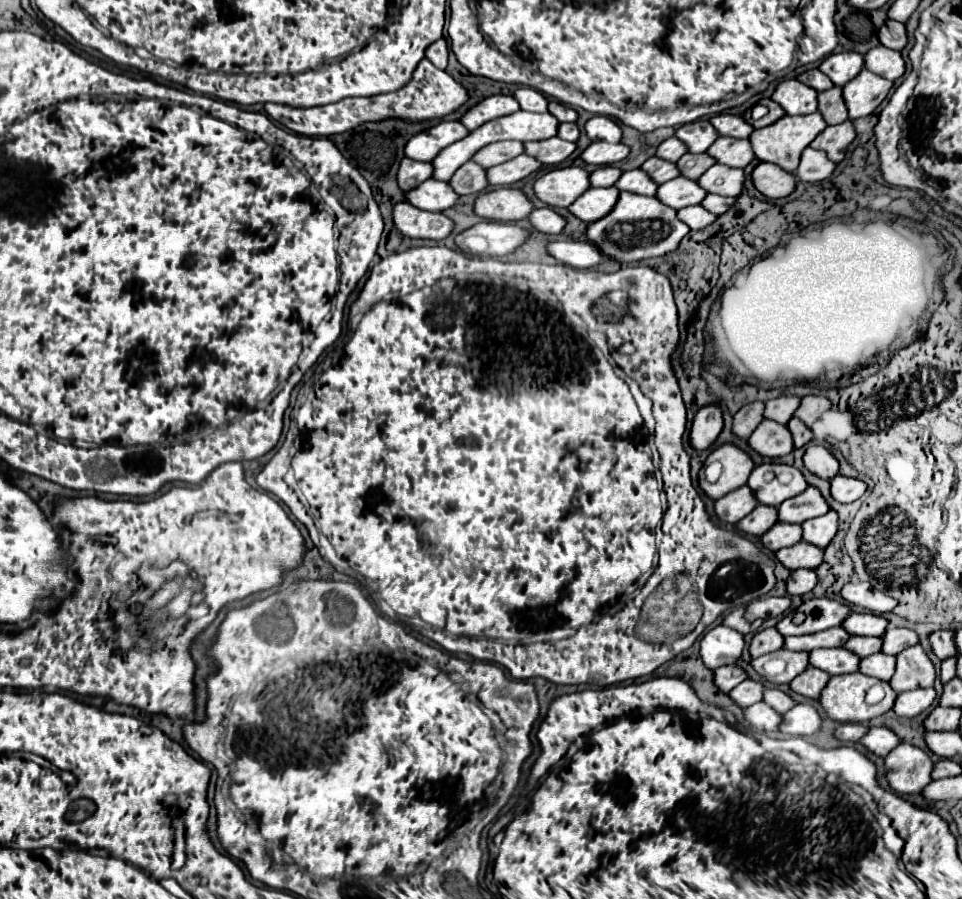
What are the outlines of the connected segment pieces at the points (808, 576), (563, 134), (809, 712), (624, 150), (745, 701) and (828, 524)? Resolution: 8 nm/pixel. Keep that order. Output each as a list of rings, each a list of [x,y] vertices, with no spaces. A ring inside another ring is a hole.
[[[794,570],[788,578],[788,594],[790,596],[802,596],[808,594],[814,586],[818,584],[818,576],[816,570]]]
[[[560,124],[558,136],[560,136],[562,140],[568,140],[568,142],[578,142],[578,138],[580,138],[580,128],[578,128],[576,124]]]
[[[796,704],[784,714],[780,732],[788,736],[812,736],[822,728],[822,718],[810,704]]]
[[[592,142],[584,152],[582,152],[582,160],[586,164],[594,164],[594,166],[610,166],[614,162],[620,162],[624,158],[628,158],[630,148],[626,144],[608,144],[608,142]]]
[[[744,680],[742,684],[738,684],[732,692],[730,692],[730,698],[742,706],[742,708],[748,708],[756,702],[762,700],[762,692],[764,692],[764,684],[758,682],[758,680]]]
[[[830,510],[826,516],[810,518],[802,524],[802,530],[804,530],[802,540],[810,542],[810,544],[816,544],[820,548],[826,548],[838,532],[838,512]]]

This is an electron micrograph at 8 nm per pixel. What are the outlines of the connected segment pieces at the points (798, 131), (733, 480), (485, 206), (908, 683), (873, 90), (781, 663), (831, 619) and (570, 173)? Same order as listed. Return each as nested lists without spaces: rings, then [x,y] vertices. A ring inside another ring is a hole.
[[[806,114],[806,116],[786,116],[780,118],[778,122],[774,122],[774,126],[766,126],[762,130],[754,130],[754,134],[750,136],[750,142],[754,146],[754,154],[760,162],[772,162],[778,164],[780,168],[784,168],[786,172],[794,172],[798,168],[802,150],[810,146],[810,142],[824,132],[828,124],[824,122],[822,114]]]
[[[724,442],[722,446],[714,448],[706,460],[706,466],[712,462],[712,460],[720,460],[722,462],[722,474],[716,482],[708,482],[704,480],[704,476],[700,476],[700,488],[714,500],[722,498],[724,494],[732,492],[734,488],[738,486],[744,486],[750,472],[754,470],[754,462],[752,458],[740,450],[736,444],[732,442]]]
[[[498,188],[480,194],[476,198],[474,210],[478,216],[486,220],[518,222],[518,220],[526,220],[532,214],[534,204],[520,188]]]
[[[920,644],[910,646],[910,650],[902,650],[902,654],[896,656],[896,674],[890,680],[890,686],[896,692],[930,688],[934,686],[934,680],[936,668]]]
[[[862,70],[858,78],[844,86],[844,98],[850,112],[850,118],[864,118],[876,112],[876,108],[890,96],[892,82],[886,78],[872,74],[870,70]]]
[[[786,648],[752,660],[754,670],[772,684],[788,684],[792,678],[804,672],[808,664],[810,664],[808,652],[792,652]]]
[[[812,598],[812,600],[806,600],[798,608],[798,612],[806,614],[806,620],[802,624],[794,624],[796,610],[786,614],[776,624],[778,632],[782,632],[782,636],[814,634],[814,632],[820,632],[820,630],[828,630],[828,628],[840,626],[850,616],[852,610],[846,604],[840,604],[836,600],[830,600],[830,598]]]
[[[576,166],[556,168],[552,172],[546,172],[534,184],[534,192],[542,202],[560,208],[568,208],[588,188],[592,188],[590,174],[584,168]]]

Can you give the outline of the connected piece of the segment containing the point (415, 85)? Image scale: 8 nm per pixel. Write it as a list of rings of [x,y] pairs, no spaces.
[[[426,58],[418,64],[414,70],[412,80],[400,88],[398,92],[382,94],[382,96],[368,96],[368,98],[344,98],[334,104],[316,106],[316,108],[294,108],[286,104],[264,104],[264,110],[280,122],[284,128],[302,134],[302,136],[332,136],[342,134],[348,130],[354,130],[360,124],[366,122],[382,122],[382,120],[406,120],[406,122],[428,122],[428,120],[442,120],[462,108],[468,102],[468,92],[462,84],[458,84],[452,76],[448,76],[444,70],[434,68],[432,62]]]

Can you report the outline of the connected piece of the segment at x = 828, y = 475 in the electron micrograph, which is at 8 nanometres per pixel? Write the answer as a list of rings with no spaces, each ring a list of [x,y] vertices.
[[[812,444],[806,448],[804,466],[826,480],[832,480],[838,474],[838,458],[828,448],[818,444]]]

